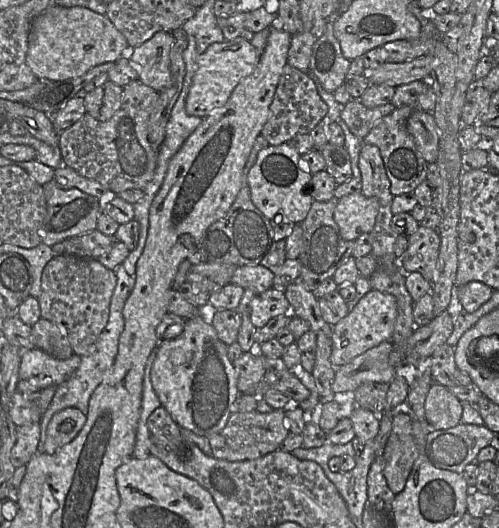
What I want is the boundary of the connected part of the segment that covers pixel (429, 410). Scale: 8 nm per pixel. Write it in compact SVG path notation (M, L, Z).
M433 383L425 400L425 419L432 430L445 430L461 423L462 402L445 386Z

